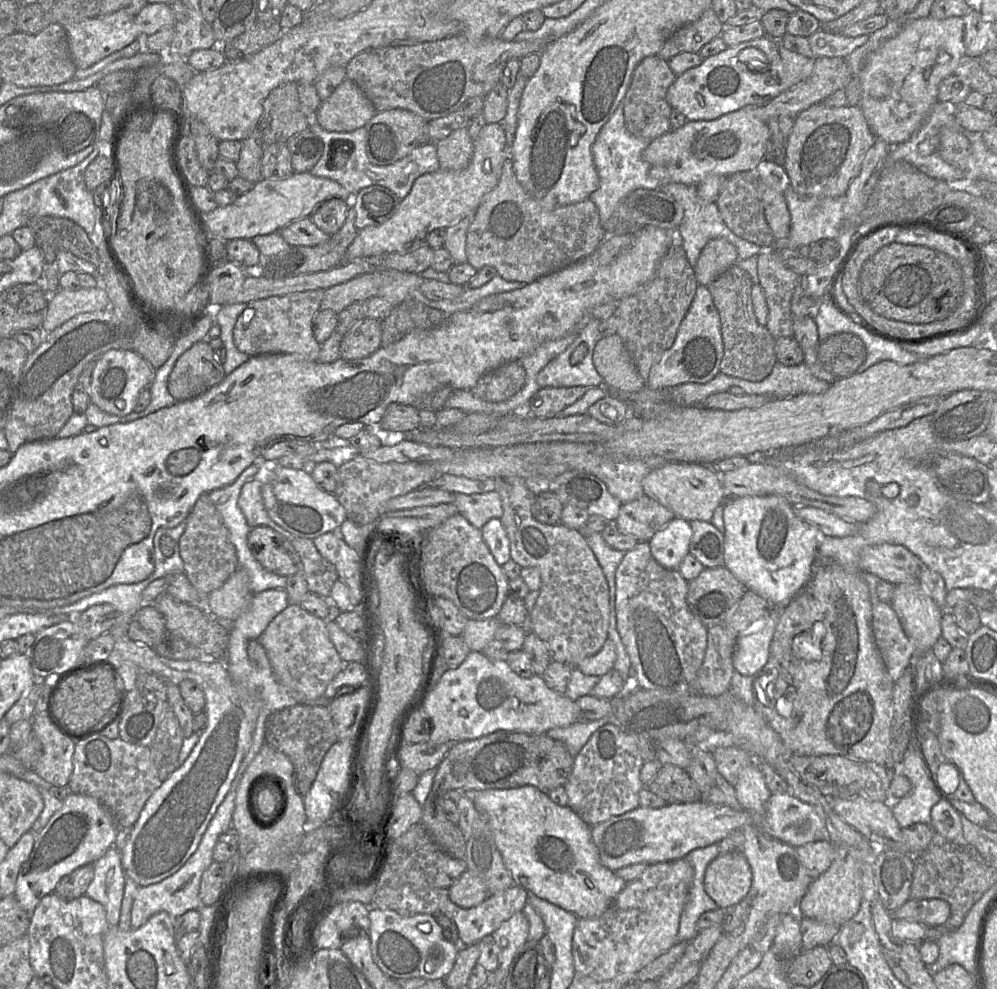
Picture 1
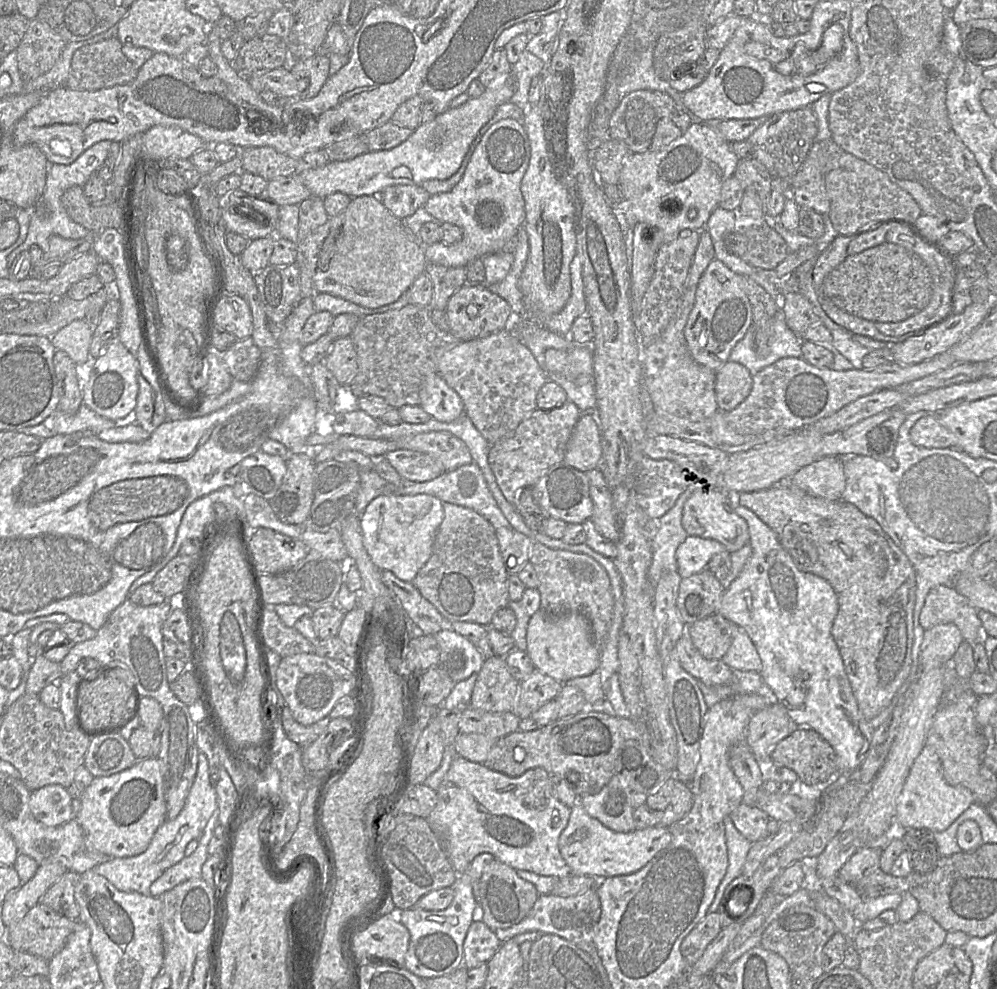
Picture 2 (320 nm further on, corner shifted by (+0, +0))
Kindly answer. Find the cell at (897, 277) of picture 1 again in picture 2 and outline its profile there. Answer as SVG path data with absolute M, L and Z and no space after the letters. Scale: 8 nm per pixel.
M883 243L847 256L823 281L823 293L840 309L871 322L899 322L923 310L932 294L932 277L914 253L893 243Z

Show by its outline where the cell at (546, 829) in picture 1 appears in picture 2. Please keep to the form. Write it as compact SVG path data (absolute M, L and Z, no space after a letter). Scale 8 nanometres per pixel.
M455 756L436 792L437 804L426 819L458 875L465 873L474 857L484 852L492 854L495 859L515 870L557 878L572 873L558 847L560 834L571 815L571 807L564 805L555 796L551 775L544 769L532 768L520 776L510 777L483 763Z

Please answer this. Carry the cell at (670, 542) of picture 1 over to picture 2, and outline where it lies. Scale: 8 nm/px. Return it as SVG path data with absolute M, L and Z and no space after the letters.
M688 535L675 552L676 572L681 578L697 574L707 568L715 554L722 554L729 567L729 553L724 545L715 540Z

